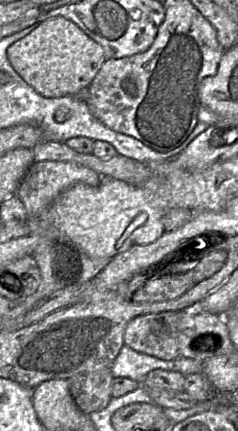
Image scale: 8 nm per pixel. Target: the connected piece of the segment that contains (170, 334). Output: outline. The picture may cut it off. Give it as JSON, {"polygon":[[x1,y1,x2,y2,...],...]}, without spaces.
{"polygon":[[165,311,131,319,124,331,124,344,162,360,180,356,177,344,178,313]]}

